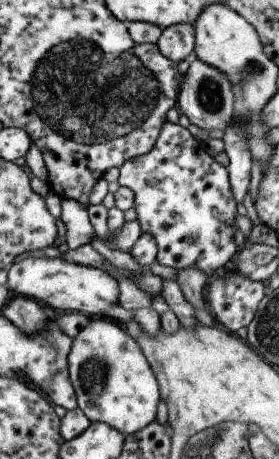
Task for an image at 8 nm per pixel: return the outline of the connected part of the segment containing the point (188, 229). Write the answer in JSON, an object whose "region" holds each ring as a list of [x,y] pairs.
{"region":[[[165,121],[155,146],[146,155],[126,160],[120,166],[117,182],[121,187],[133,191],[136,220],[142,232],[150,234],[157,243],[156,261],[159,264],[178,270],[194,267],[212,278],[235,256],[237,245],[233,236],[238,230],[238,213],[237,202],[230,189],[228,170],[206,153],[206,141],[198,141],[187,128]]]}

